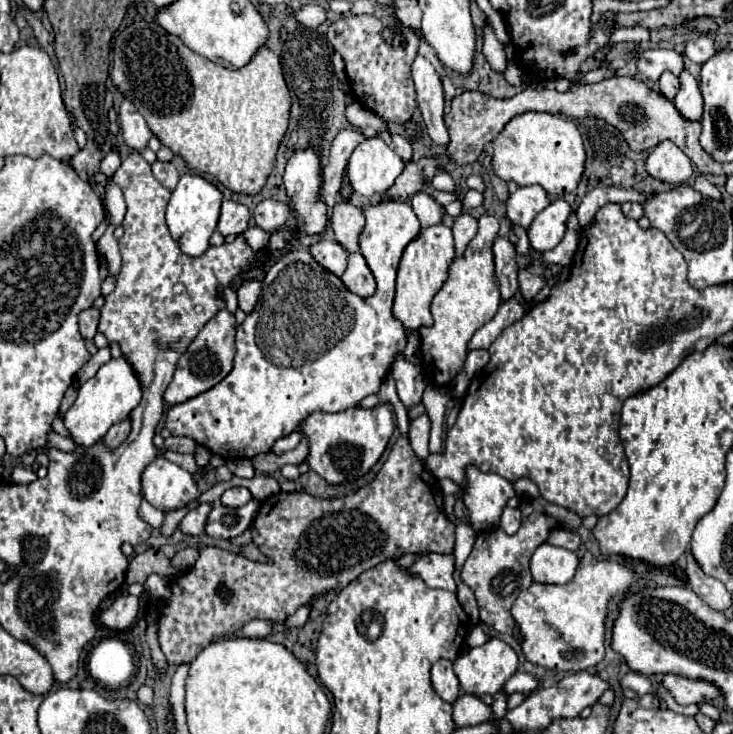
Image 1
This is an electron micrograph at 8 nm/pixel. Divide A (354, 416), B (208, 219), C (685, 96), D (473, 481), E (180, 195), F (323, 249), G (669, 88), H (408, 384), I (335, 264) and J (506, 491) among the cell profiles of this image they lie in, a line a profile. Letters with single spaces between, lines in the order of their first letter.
A
B E
C
D J
F I
G
H

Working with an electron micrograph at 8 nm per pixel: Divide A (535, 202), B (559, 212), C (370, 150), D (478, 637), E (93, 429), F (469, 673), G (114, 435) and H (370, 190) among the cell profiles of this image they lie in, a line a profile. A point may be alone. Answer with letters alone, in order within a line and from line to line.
A
B
C H
D
E
F
G

